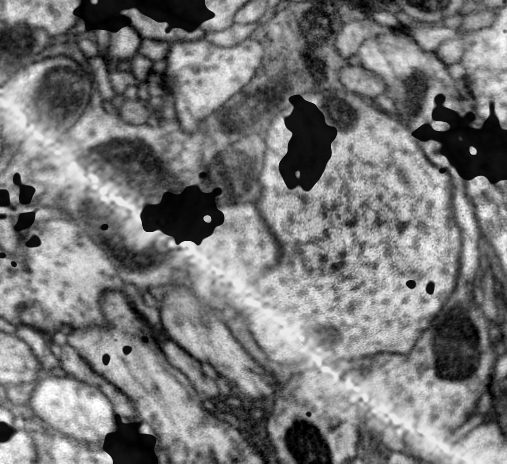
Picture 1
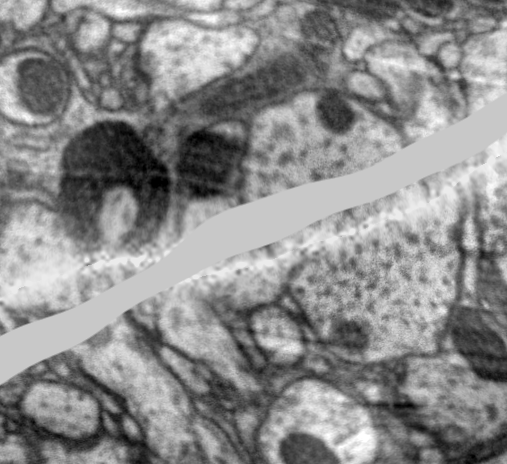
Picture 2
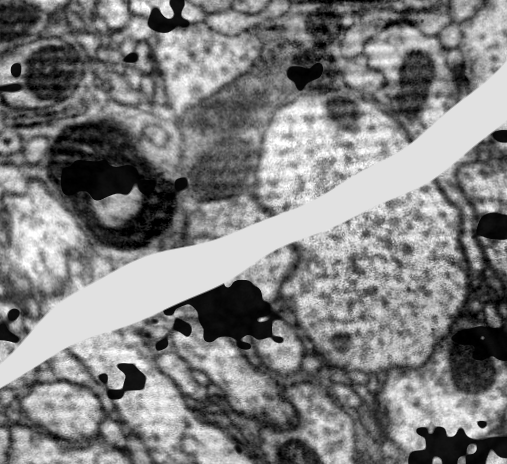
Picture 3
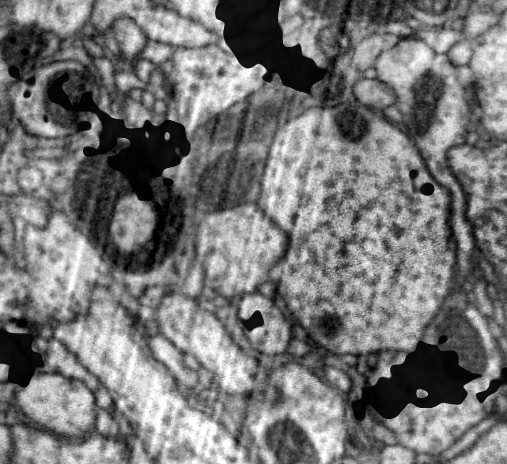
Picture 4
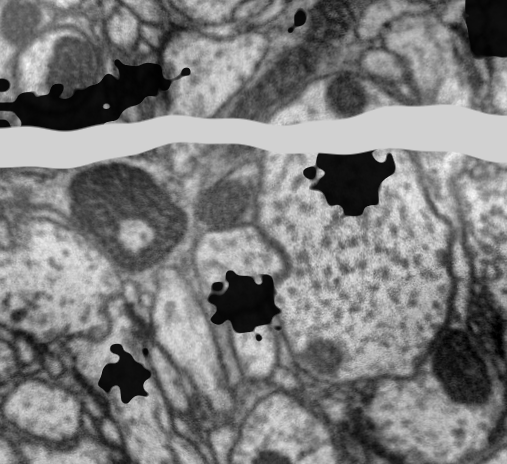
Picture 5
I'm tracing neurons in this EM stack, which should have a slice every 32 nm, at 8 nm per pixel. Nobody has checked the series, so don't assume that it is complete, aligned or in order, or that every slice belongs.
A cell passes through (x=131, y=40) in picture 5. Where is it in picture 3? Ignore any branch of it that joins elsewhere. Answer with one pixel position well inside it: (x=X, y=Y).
(x=111, y=8)

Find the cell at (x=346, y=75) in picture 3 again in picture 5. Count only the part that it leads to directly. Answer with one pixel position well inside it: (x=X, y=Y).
(x=380, y=64)

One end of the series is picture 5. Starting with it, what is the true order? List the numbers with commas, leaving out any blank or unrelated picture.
5, 2, 1, 4, 3

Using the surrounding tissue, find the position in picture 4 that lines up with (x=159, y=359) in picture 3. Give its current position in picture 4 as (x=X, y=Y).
(x=149, y=343)

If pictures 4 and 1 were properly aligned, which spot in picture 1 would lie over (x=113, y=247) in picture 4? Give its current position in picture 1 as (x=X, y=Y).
(x=121, y=249)

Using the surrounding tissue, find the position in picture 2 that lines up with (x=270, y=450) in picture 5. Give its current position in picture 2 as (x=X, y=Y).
(x=302, y=433)

